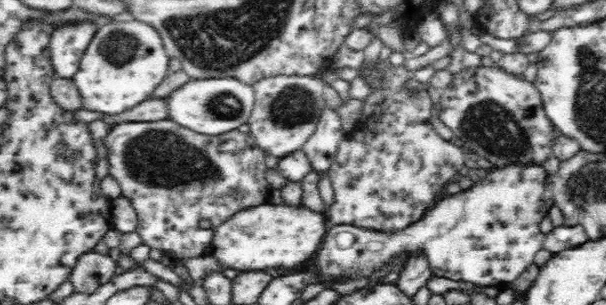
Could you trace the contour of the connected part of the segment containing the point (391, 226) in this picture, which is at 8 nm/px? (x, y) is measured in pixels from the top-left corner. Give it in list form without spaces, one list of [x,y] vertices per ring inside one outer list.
[[[386,63],[383,88],[371,84],[373,93],[364,101],[362,117],[364,126],[355,126],[339,144],[335,162],[328,172],[334,188],[335,201],[328,206],[328,220],[334,223],[350,224],[360,229],[394,235],[410,229],[412,224],[424,216],[424,210],[432,204],[437,192],[464,166],[464,152],[459,143],[446,141],[436,133],[430,117],[434,105],[428,91],[410,92],[403,88],[404,82],[412,78],[412,72],[404,66],[392,67]]]

